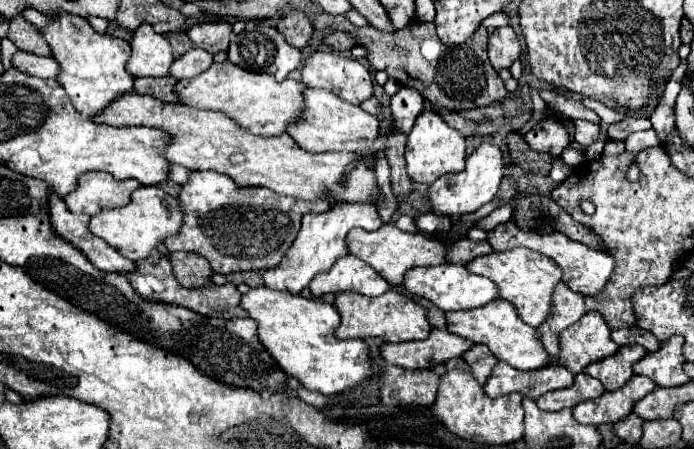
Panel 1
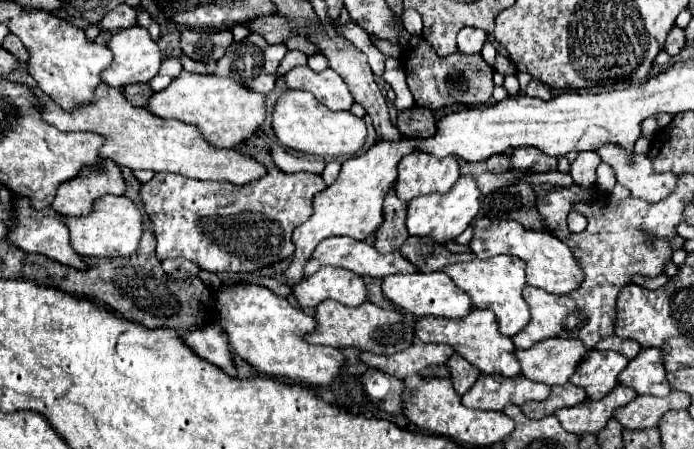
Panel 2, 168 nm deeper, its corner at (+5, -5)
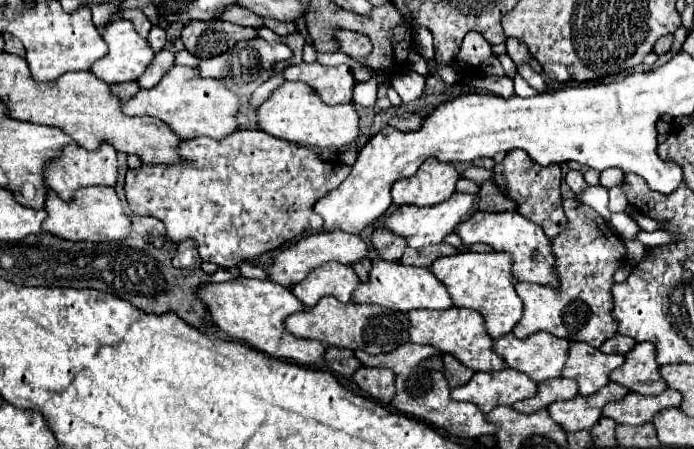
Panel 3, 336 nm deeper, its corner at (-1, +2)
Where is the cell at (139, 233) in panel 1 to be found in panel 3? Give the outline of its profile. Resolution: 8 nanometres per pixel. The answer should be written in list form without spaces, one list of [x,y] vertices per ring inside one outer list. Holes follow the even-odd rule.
[[[84,187],[84,189],[76,191],[72,203],[62,201],[54,191],[50,191],[44,209],[48,213],[48,217],[42,225],[44,231],[50,231],[52,235],[68,239],[68,241],[108,243],[108,241],[116,241],[116,239],[126,239],[132,231],[132,221],[126,215],[124,205],[118,199],[114,187]]]

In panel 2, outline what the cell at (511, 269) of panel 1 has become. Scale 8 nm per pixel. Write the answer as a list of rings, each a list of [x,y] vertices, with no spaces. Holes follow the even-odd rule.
[[[494,256],[488,260],[470,260],[470,262],[458,262],[442,268],[452,282],[470,298],[472,308],[488,308],[496,314],[498,332],[502,336],[514,336],[518,334],[530,318],[530,308],[522,300],[522,288],[526,286],[526,266],[522,266],[520,258],[514,256]]]

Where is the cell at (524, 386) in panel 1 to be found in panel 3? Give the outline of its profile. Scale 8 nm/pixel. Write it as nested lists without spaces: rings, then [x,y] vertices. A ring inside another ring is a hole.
[[[502,369],[496,373],[474,373],[468,385],[452,389],[452,399],[472,401],[484,413],[498,405],[514,405],[516,401],[536,395],[538,383],[516,369]]]

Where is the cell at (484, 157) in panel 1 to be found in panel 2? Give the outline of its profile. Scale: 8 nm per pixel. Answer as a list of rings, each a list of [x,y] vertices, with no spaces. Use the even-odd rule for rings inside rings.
[[[460,176],[458,182],[452,186],[450,192],[438,196],[438,194],[428,194],[422,198],[414,198],[408,202],[406,210],[406,228],[410,236],[428,236],[434,240],[434,244],[446,244],[454,240],[458,234],[462,234],[474,220],[474,216],[480,210],[480,190],[476,186],[474,176]]]

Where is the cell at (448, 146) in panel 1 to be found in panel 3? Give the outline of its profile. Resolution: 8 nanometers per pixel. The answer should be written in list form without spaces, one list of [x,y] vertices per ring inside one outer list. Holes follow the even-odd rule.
[[[428,157],[412,179],[400,179],[400,183],[392,185],[394,205],[436,205],[448,199],[454,189],[460,173],[452,163],[440,163],[438,159]]]

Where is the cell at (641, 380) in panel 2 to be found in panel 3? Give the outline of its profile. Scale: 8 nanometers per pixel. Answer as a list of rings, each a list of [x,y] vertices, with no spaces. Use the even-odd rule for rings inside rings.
[[[638,343],[628,355],[622,367],[612,371],[614,383],[624,383],[640,395],[660,395],[668,385],[660,379],[660,365],[656,363],[656,347],[652,343]]]

